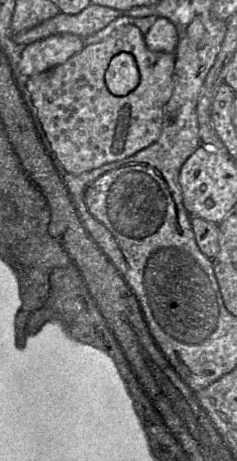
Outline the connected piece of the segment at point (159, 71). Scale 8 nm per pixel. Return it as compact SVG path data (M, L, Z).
M128 24L116 29L104 40L84 46L65 63L28 79L18 79L40 134L64 174L79 175L127 158L158 139L164 108L173 92L175 58L175 51L151 51L140 29Z

